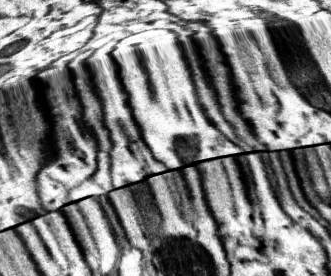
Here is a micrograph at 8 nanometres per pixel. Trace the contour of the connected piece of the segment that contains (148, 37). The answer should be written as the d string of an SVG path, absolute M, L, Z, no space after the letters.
M152 30L132 34L120 40L110 56L118 66L118 78L128 94L128 106L132 108L132 118L140 128L142 140L152 156L168 170L178 170L210 158L242 154L242 150L226 140L204 116L174 32Z

